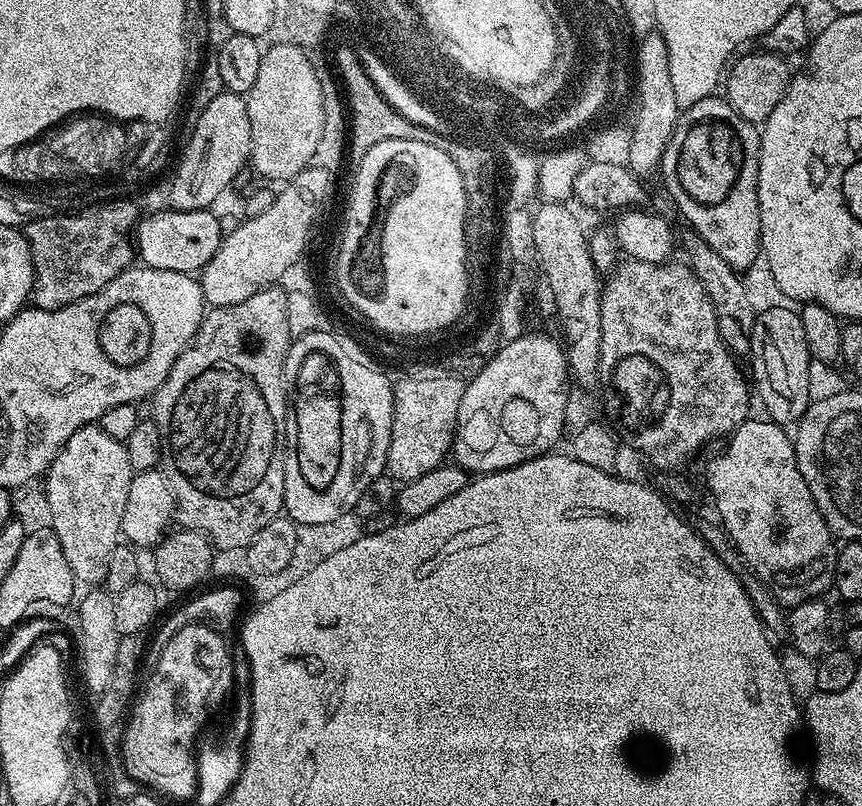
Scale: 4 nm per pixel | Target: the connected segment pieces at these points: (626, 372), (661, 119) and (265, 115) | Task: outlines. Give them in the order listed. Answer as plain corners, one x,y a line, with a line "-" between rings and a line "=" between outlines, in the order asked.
631,258
625,259
623,262
617,263
607,279
603,281
600,294
601,358
599,373
602,396
608,399
608,408
616,415
615,431
621,437
624,435
642,455
649,456
660,468
676,468
679,464
686,463
699,448
706,447
711,440
716,440
719,436
721,438
731,436
733,430
743,424
750,416
750,412
748,412
749,381
746,379
745,373
744,376
740,373
740,368
736,365
738,363
737,357
733,355
733,352
727,348
719,336
714,306
711,305
706,290
703,289
701,282
699,282
687,263
672,263
651,264
650,262
642,262
=
659,34
641,39
634,48
634,68
636,78
634,90
641,96
639,124
636,124
636,136
632,143
631,172
639,178
655,177
660,171
660,159
670,142
676,121
680,119
681,106
674,98
674,80
670,76
670,58
666,42
=
294,48
273,49
266,60
262,60
257,81
244,97
250,117
252,170
259,177
287,182
309,167
326,126
322,119
320,90
302,54

